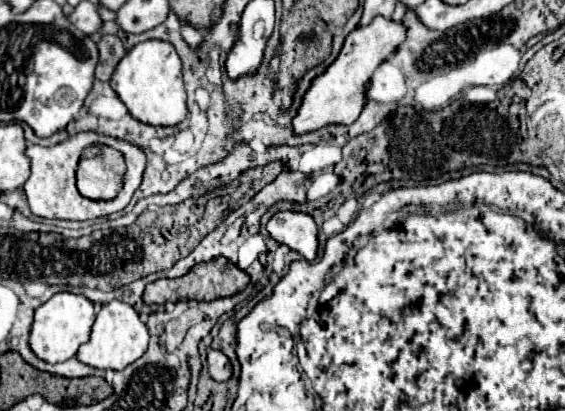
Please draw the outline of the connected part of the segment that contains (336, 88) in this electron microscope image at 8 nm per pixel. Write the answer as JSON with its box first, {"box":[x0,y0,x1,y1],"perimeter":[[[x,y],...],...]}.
{"box":[294,16,406,134],"perimeter":[[[376,16],[368,26],[358,26],[352,30],[344,42],[344,48],[336,62],[312,82],[312,88],[306,92],[302,106],[294,118],[294,134],[304,134],[318,130],[328,124],[352,124],[362,108],[366,106],[366,92],[374,70],[402,44],[406,38],[406,26],[384,16]]]}

